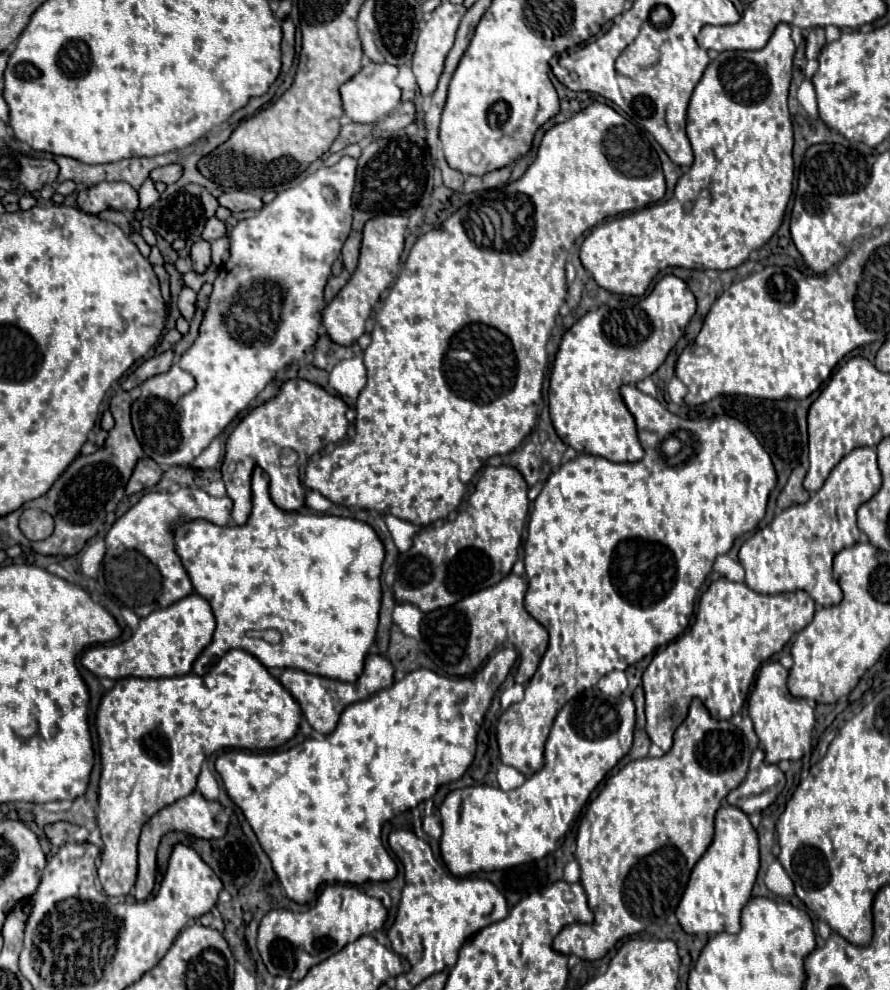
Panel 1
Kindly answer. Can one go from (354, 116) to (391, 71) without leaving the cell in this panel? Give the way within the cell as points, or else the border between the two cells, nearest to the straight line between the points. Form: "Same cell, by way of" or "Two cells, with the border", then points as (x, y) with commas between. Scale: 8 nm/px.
Same cell, by way of (374, 83)

